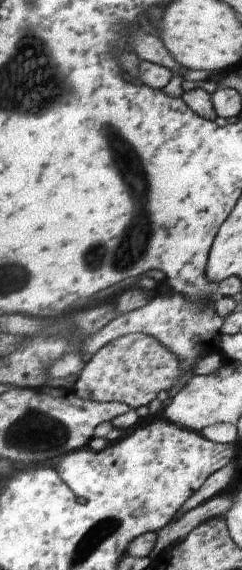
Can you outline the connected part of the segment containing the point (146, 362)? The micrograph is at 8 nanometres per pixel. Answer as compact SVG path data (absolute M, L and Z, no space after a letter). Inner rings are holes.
M136 332L118 337L98 349L82 369L72 389L80 399L86 401L120 402L128 405L130 411L111 421L114 428L125 429L137 422L138 407L148 405L162 390L169 392L180 375L182 367L174 353L154 337Z

